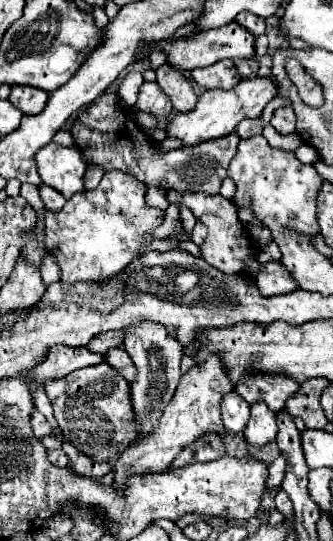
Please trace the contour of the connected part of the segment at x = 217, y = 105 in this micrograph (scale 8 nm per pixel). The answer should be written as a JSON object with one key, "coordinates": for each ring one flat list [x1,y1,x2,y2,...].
{"coordinates":[[254,76,254,78,242,78,232,90,206,90,196,108,192,112,178,114,170,124,168,124,168,134,172,138,180,138,184,146,196,146,206,140,222,138,230,132,236,130,236,126,244,118,258,118,264,110,264,106,278,94,278,88,272,78,266,76]]}

